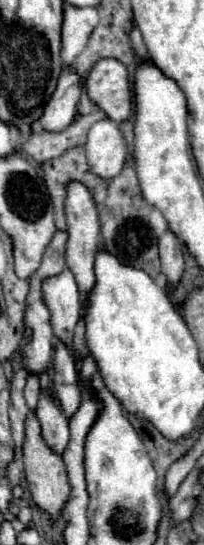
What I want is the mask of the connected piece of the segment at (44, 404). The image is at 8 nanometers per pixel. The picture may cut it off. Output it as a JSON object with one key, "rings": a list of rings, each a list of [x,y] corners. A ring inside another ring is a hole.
{"rings":[[[42,390],[40,392],[40,400],[38,400],[38,406],[36,406],[36,416],[40,420],[42,436],[44,436],[46,444],[54,452],[62,454],[64,448],[66,448],[66,444],[68,444],[68,438],[70,438],[68,418],[56,406],[50,390]]]}

